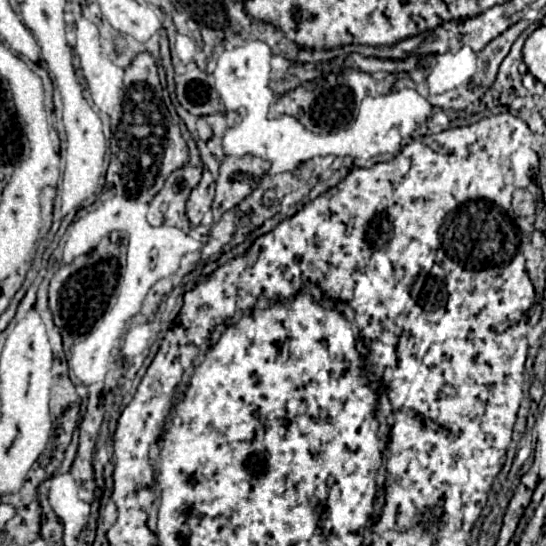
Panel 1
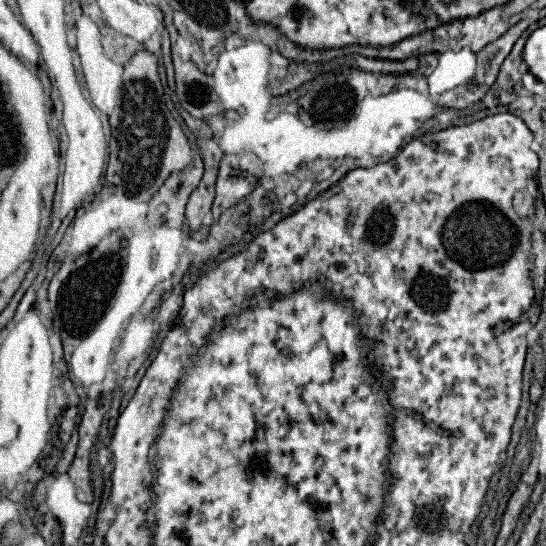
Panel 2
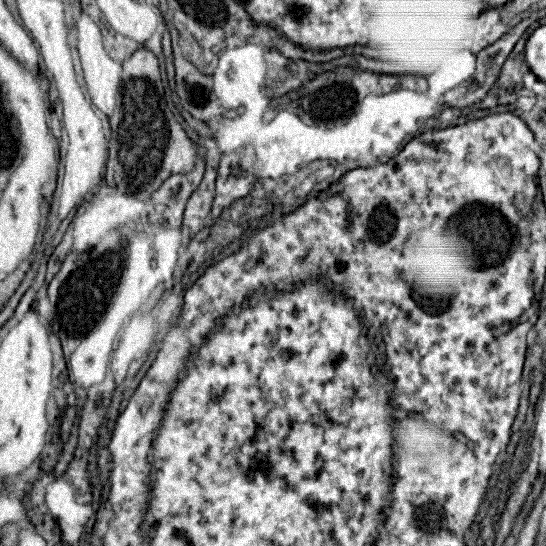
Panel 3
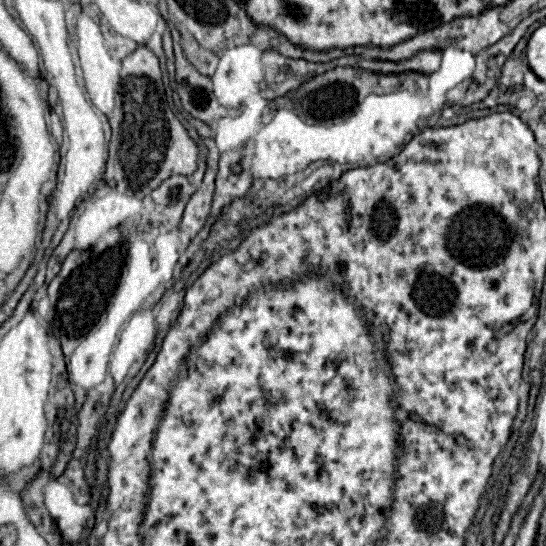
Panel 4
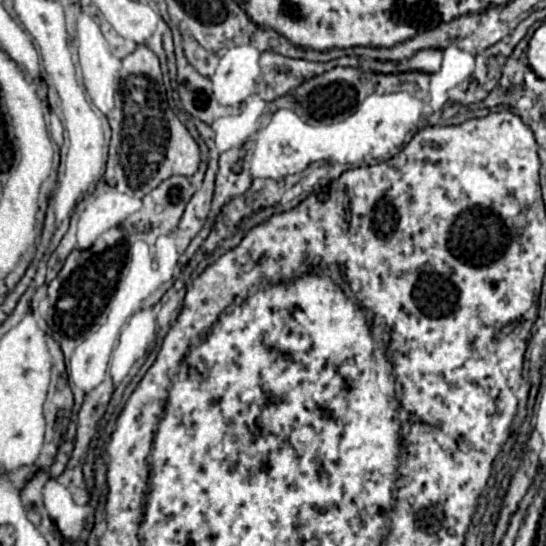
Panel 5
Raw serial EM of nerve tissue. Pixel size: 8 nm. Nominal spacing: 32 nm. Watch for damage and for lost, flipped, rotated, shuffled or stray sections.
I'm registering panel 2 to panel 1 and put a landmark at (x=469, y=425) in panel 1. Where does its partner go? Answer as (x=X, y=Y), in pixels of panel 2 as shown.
(x=469, y=425)

